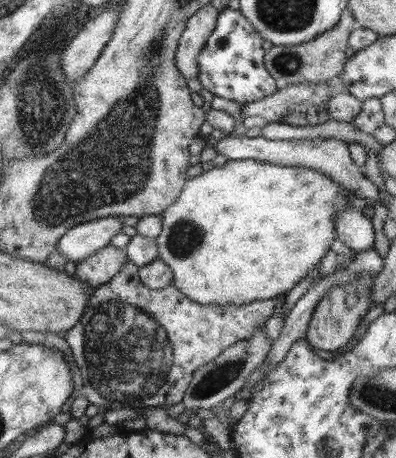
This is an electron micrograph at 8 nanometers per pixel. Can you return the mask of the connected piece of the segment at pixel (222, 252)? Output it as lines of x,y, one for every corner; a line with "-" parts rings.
229,160
227,164
220,167
214,167
211,170
206,170
196,177
190,177
179,197
174,204
171,204
161,214
162,230
155,237
158,246
157,258
165,262
172,268
173,285
188,296
190,300
198,302
198,304
212,304
212,306
242,306
242,304
250,304
254,300
268,300
276,298
278,295
288,293
302,278
304,278
314,265
321,262
321,258
329,251
336,238
336,224
334,224
334,213
342,207
348,207
348,197
352,192
348,192
346,188
338,186
336,182
332,182
326,174
316,172
311,168
304,167
286,167
283,165
274,165
264,163
260,160

